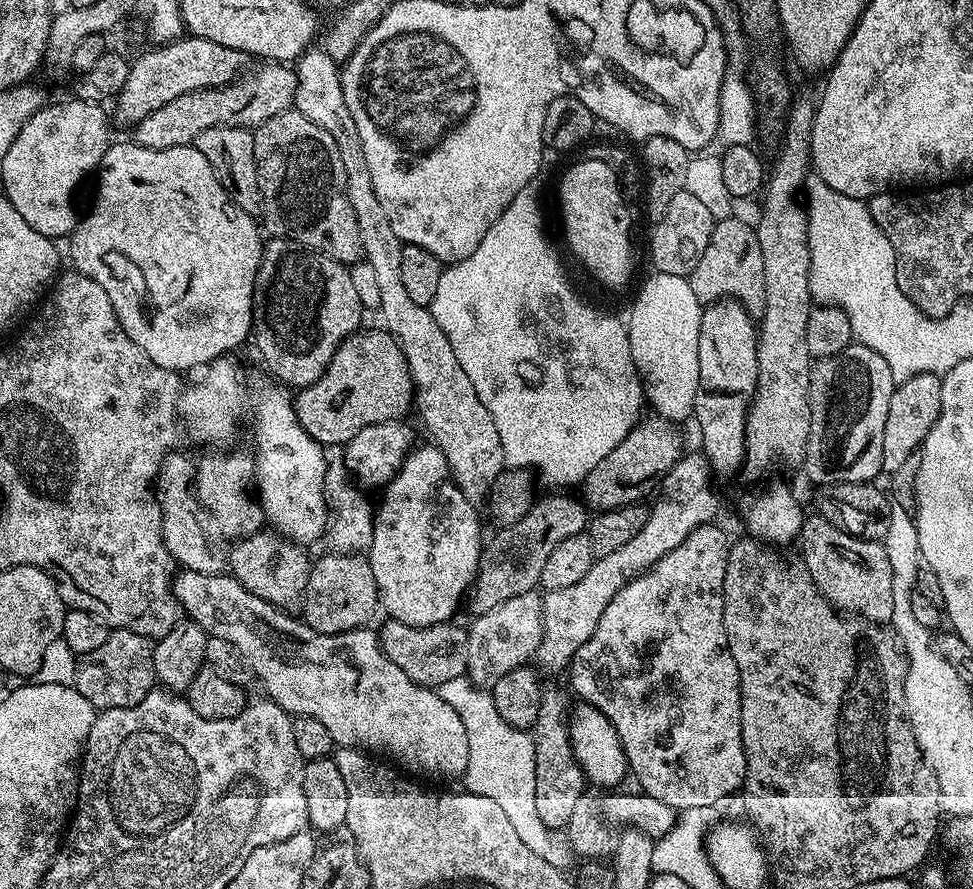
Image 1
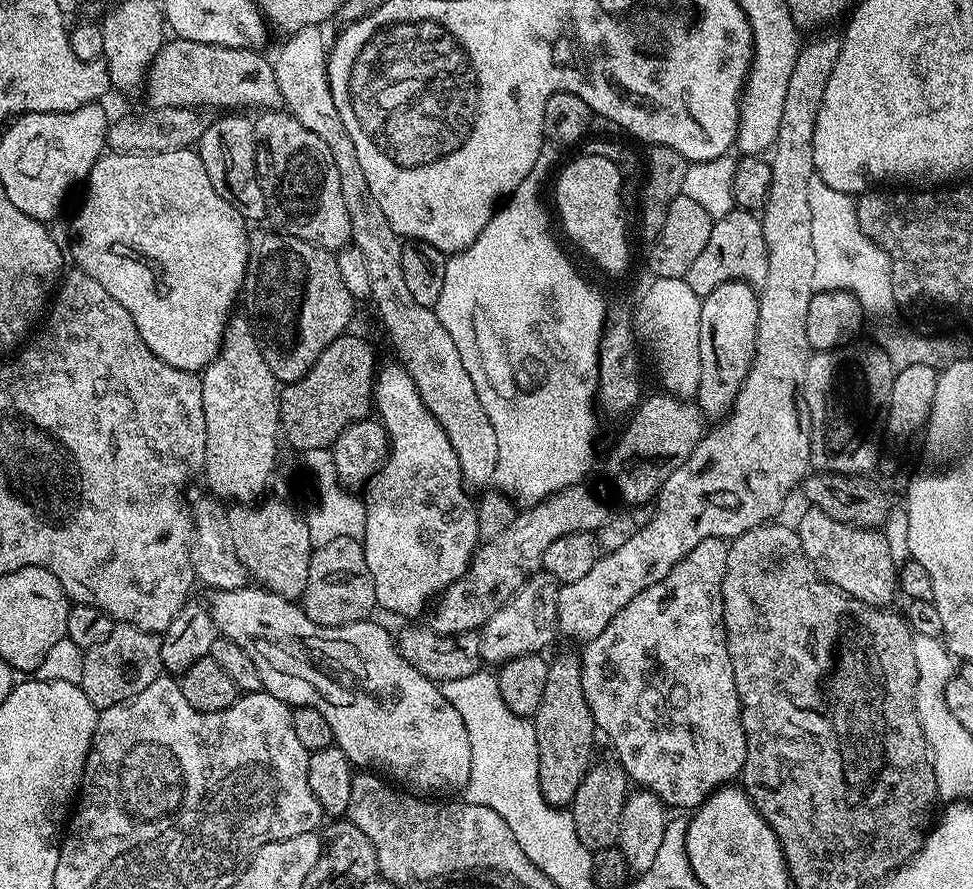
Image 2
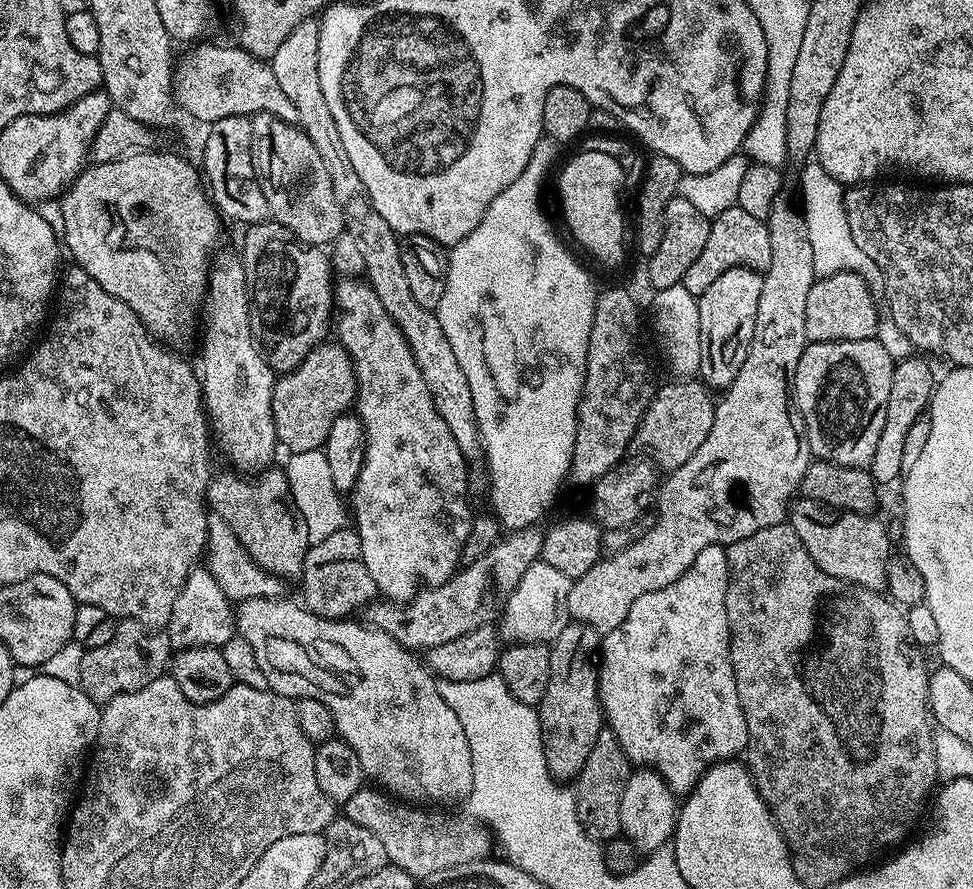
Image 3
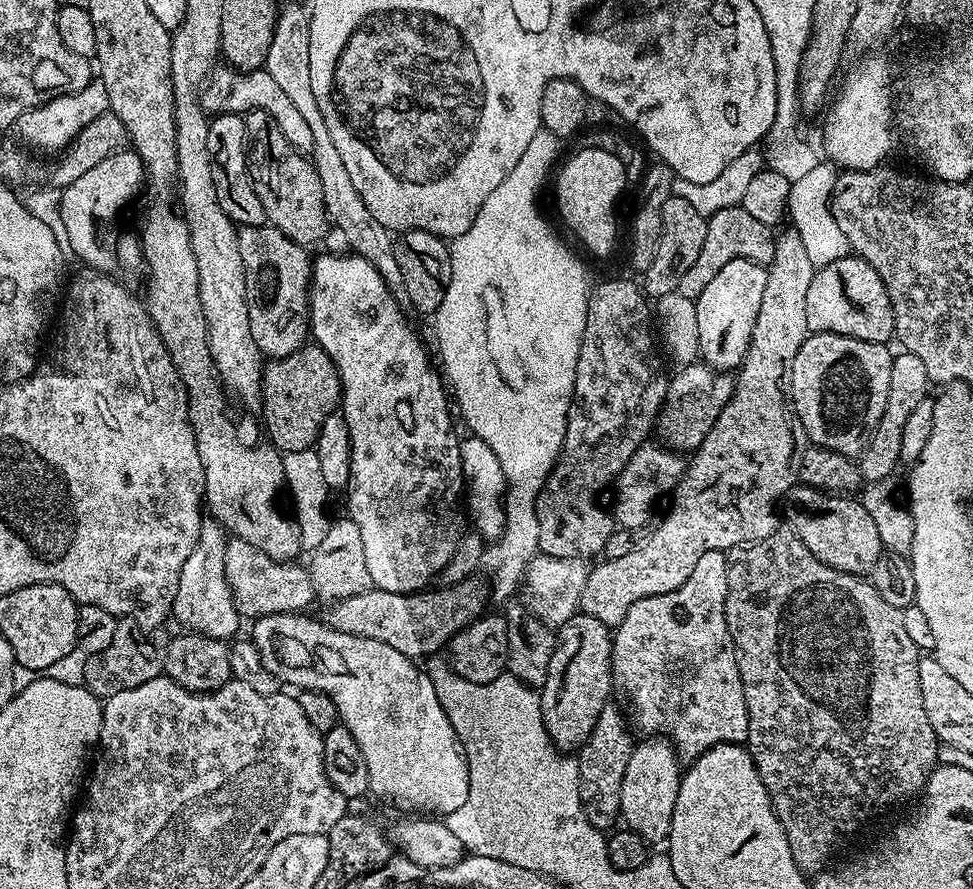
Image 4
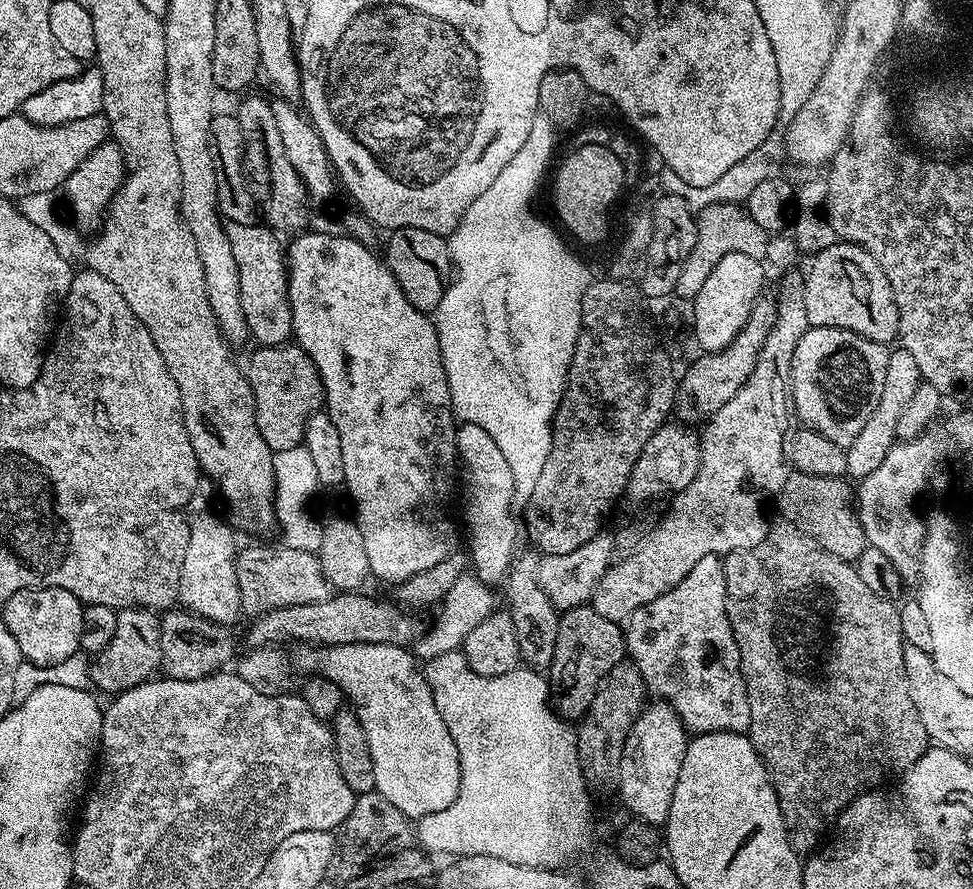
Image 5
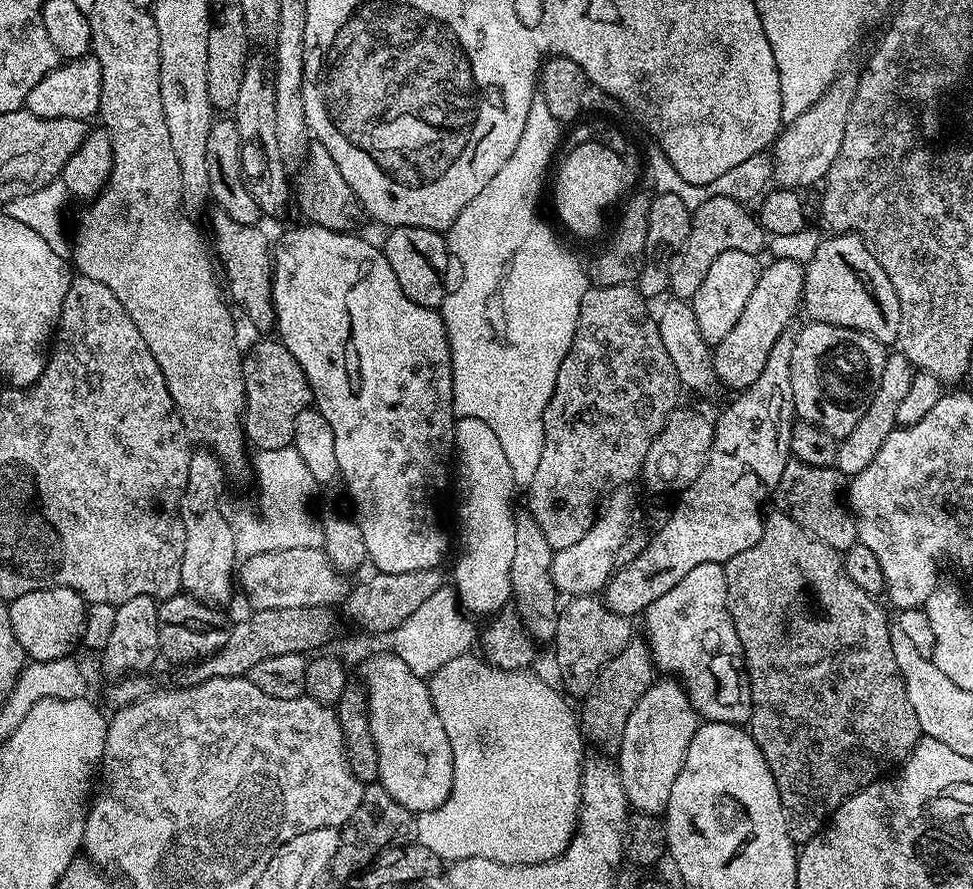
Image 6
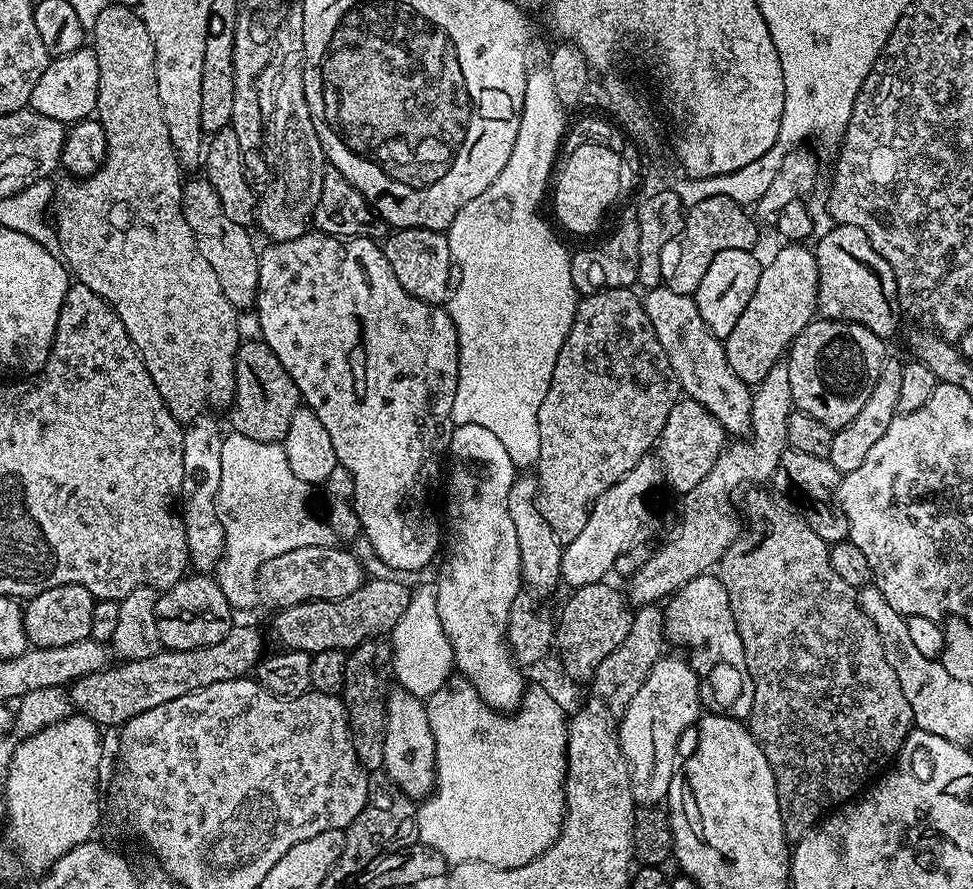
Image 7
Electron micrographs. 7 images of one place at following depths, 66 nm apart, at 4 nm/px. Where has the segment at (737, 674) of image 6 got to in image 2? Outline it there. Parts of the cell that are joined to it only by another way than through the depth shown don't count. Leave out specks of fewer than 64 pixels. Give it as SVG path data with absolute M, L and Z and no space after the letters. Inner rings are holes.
M706 538L686 554L654 586L642 590L642 594L635 596L626 607L618 610L614 618L598 634L598 638L587 641L583 645L584 652L579 653L580 669L582 670L582 692L586 694L586 702L590 706L590 714L594 718L597 729L601 733L608 735L608 740L612 743L612 748L616 751L615 759L618 761L624 773L630 777L633 785L641 789L652 792L663 804L672 810L695 810L716 791L733 783L732 780L741 775L744 771L744 759L746 758L746 734L742 726L740 717L740 699L738 690L734 686L734 666L730 662L730 650L728 649L728 639L724 629L724 603L722 602L722 578L726 578L726 554L728 544L718 538Z

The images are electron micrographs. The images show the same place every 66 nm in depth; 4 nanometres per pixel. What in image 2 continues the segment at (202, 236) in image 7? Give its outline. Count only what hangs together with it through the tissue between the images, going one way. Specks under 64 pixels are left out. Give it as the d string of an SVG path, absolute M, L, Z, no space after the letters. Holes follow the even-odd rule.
M276 230L272 232L256 232L253 231L248 237L248 272L244 276L244 292L246 300L248 296L248 304L252 307L250 311L250 323L252 331L256 334L256 341L260 344L262 354L266 358L266 366L270 366L270 370L274 374L274 378L281 385L293 384L298 378L302 378L310 370L310 366L314 366L314 362L318 362L318 354L322 354L322 350L326 350L326 346L330 346L330 342L337 340L339 336L345 335L349 331L348 323L352 320L352 305L354 299L346 285L342 282L342 275L339 273L338 262L336 256L329 252L326 248L319 248L305 240L297 240L295 238L285 239L285 244L280 244L282 239L281 233Z

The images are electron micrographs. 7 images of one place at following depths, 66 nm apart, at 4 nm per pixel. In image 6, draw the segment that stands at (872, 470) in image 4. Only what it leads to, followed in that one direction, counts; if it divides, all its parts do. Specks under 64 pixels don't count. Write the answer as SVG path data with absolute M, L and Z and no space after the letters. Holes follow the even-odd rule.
M892 350L884 357L882 366L882 378L878 378L878 386L874 390L874 398L870 406L866 406L866 414L862 414L858 426L850 430L838 443L838 458L835 462L835 468L845 476L851 478L862 474L870 462L878 455L878 450L882 450L882 442L890 438L890 434L898 427L896 419L898 418L898 405L903 401L907 391L910 390L910 382L916 377L911 362L899 350Z

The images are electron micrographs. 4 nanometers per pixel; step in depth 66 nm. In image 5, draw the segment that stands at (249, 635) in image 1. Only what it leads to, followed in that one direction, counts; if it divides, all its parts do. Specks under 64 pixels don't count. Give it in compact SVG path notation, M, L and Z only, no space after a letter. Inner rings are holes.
M329 644L304 646L299 650L295 663L304 664L305 673L330 678L330 682L343 690L347 703L354 709L370 746L370 758L374 758L376 792L410 818L446 810L446 806L458 798L460 789L458 746L454 746L454 738L450 738L450 730L446 730L446 722L442 722L442 714L438 714L438 706L434 706L417 657L398 644Z

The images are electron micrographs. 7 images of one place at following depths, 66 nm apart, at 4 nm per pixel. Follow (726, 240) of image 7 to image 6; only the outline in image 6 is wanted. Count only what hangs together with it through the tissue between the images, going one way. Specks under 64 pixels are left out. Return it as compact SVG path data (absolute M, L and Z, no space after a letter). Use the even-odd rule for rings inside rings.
M715 196L694 209L688 240L673 256L670 265L668 292L675 299L691 301L698 286L702 286L702 278L706 278L706 270L710 270L710 262L714 262L718 254L726 250L742 250L751 256L760 254L764 248L764 240L766 241L764 227L753 213L751 216L744 208L747 207L734 198Z

